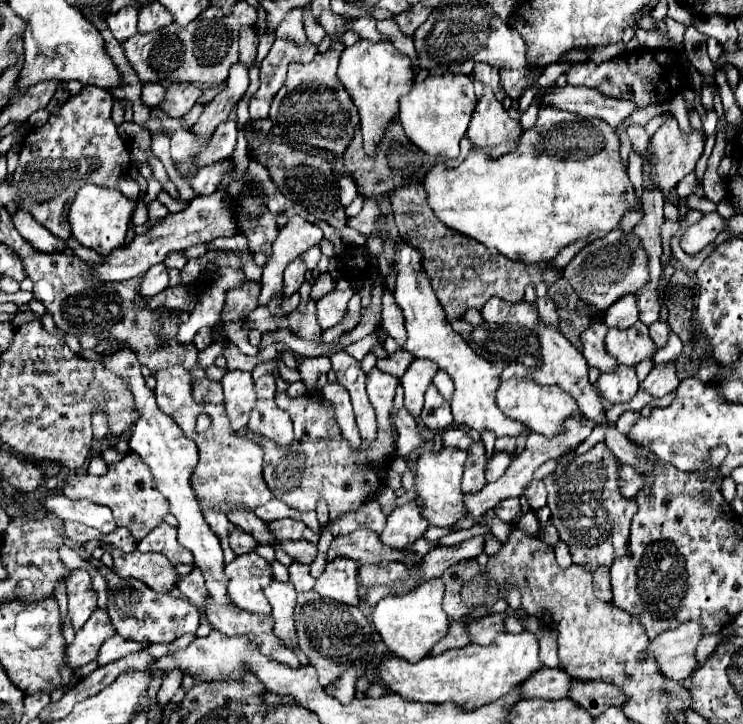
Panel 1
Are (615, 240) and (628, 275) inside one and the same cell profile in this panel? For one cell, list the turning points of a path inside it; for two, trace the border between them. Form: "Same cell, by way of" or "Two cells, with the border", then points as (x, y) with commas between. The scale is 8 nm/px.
Same cell, by way of (626, 258)

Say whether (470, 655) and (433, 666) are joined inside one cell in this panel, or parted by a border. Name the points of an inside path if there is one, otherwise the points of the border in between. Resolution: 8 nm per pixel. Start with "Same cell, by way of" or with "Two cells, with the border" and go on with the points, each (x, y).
Same cell, by way of (454, 666)

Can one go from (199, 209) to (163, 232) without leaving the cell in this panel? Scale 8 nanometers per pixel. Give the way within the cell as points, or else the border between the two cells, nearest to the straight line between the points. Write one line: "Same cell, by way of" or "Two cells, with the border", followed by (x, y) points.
Same cell, by way of (182, 224)

